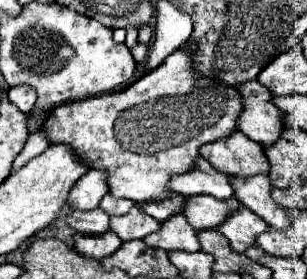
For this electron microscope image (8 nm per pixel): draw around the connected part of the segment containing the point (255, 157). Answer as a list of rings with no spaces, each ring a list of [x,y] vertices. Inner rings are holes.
[[[234,131],[234,135],[222,139],[220,143],[204,145],[200,155],[228,177],[252,177],[258,173],[270,173],[270,163],[264,147],[244,137],[240,131]]]

